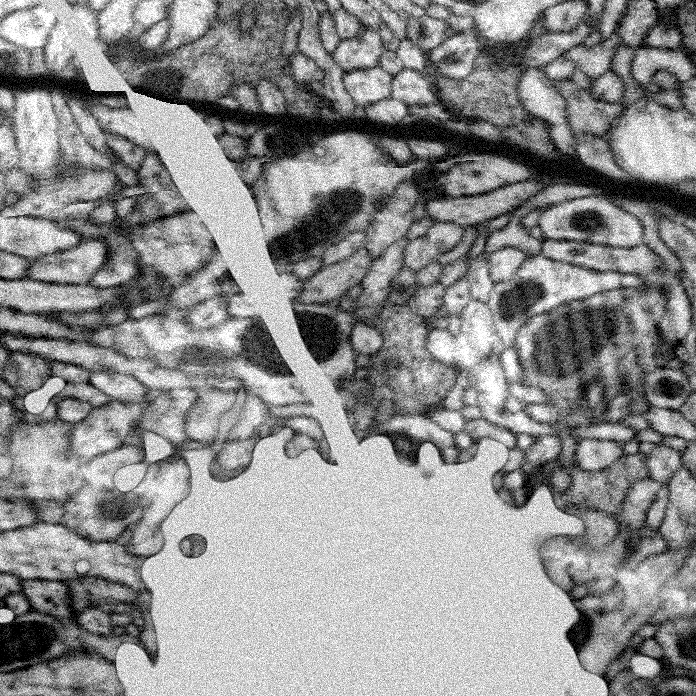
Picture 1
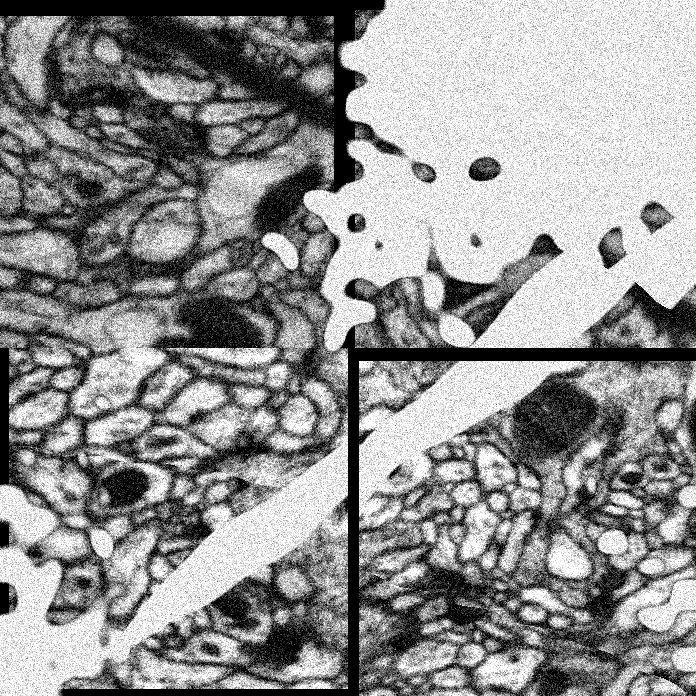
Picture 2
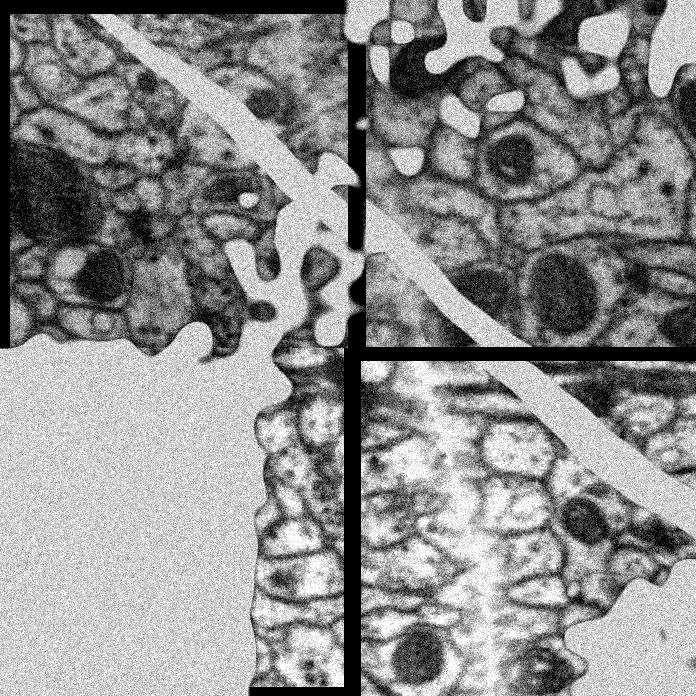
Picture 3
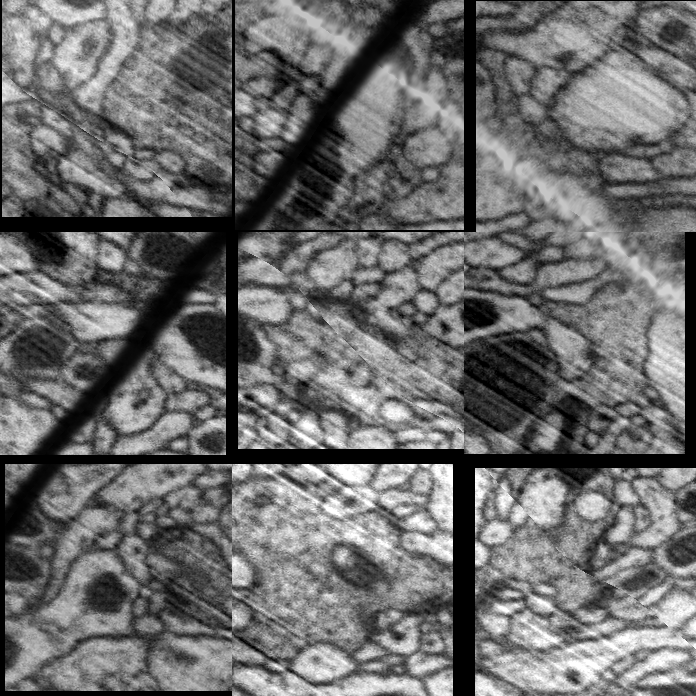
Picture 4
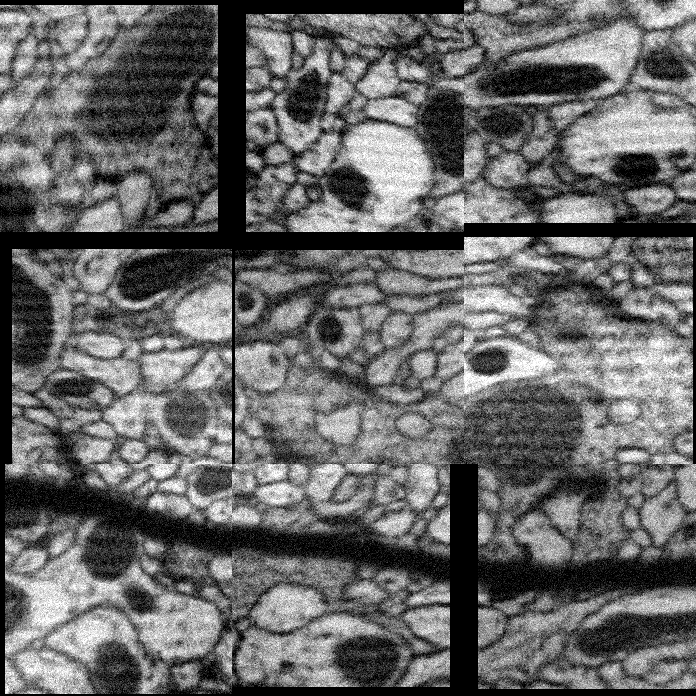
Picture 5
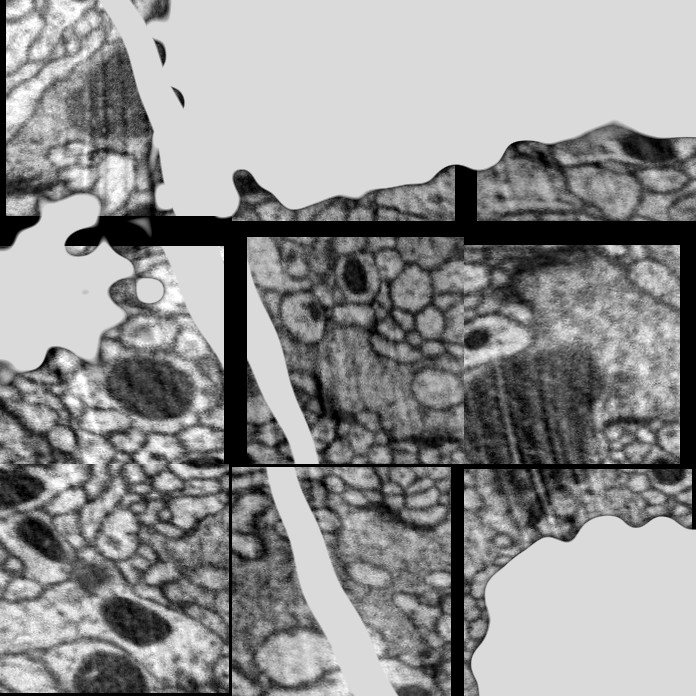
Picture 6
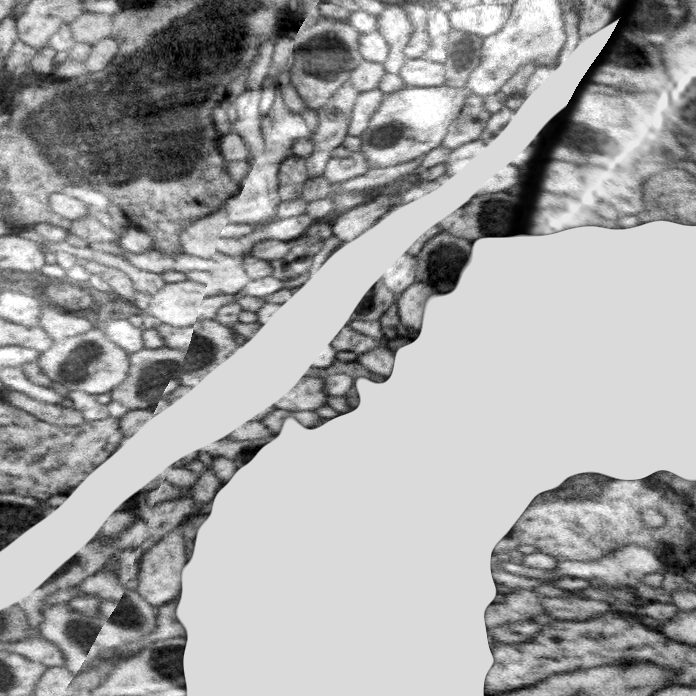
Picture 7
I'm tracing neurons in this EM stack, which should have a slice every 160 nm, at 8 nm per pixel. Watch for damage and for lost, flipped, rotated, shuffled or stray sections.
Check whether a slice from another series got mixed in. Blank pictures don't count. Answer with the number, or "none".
3

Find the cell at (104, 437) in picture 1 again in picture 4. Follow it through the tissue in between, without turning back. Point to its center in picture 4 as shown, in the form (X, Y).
(135, 398)

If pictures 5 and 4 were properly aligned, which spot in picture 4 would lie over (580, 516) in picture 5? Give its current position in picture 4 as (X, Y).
(579, 488)

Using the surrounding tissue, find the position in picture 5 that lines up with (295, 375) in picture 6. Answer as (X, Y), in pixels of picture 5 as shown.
(253, 421)

